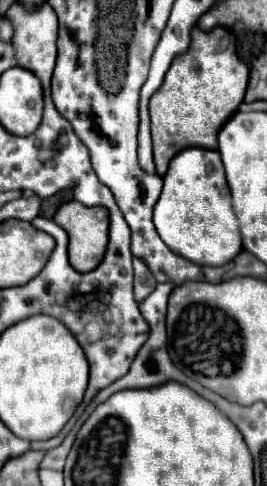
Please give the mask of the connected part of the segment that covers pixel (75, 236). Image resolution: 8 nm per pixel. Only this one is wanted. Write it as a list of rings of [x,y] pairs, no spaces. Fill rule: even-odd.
[[[68,201],[58,207],[54,221],[64,227],[68,233],[68,259],[70,265],[80,271],[92,271],[104,257],[106,243],[108,243],[108,211],[104,207],[86,207],[78,201]]]

